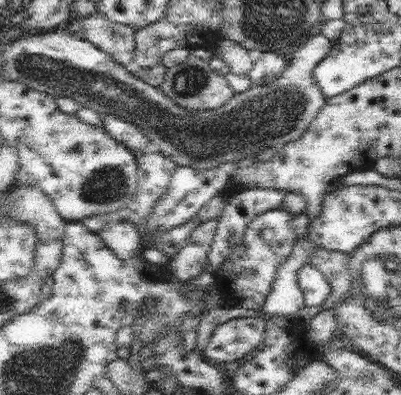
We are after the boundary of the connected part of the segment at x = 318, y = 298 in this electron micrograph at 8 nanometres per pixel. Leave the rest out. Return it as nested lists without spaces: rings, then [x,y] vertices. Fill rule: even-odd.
[[[307,264],[301,269],[300,281],[306,292],[306,304],[311,307],[322,307],[332,295],[331,281],[315,264]]]

